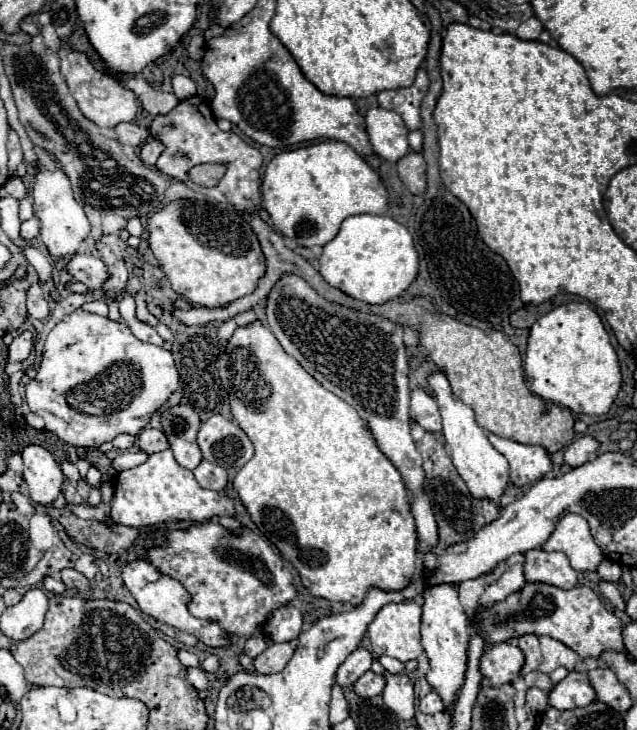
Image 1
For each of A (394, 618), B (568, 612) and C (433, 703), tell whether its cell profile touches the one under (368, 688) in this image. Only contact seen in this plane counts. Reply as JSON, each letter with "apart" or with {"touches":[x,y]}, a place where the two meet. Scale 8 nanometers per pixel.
{"A":"apart","B":"apart","C":"apart"}

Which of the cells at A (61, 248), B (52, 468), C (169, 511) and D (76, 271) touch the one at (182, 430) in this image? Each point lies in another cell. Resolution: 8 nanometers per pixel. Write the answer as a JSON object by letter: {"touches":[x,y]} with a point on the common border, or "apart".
{"A":"apart","B":"apart","C":{"touches":[178,462]},"D":"apart"}

